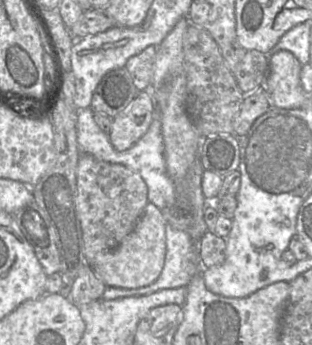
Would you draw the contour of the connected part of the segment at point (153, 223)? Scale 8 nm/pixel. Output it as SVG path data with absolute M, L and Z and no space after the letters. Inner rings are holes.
M148 203L134 230L113 251L99 255L93 271L106 286L133 289L154 283L160 276L166 257L166 219L161 210Z

